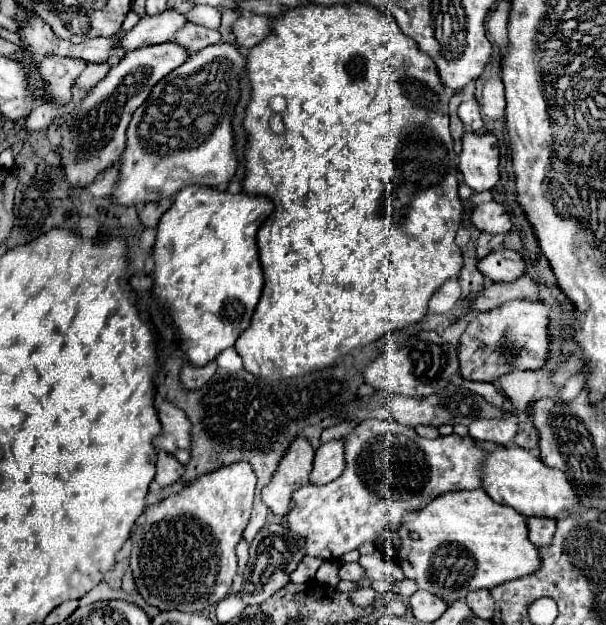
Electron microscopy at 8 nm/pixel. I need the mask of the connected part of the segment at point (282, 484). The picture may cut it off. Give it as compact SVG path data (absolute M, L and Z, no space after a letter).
M297 438L281 460L277 474L273 480L263 488L263 504L277 516L287 516L291 510L291 494L309 482L309 472L313 470L315 452L307 438Z

